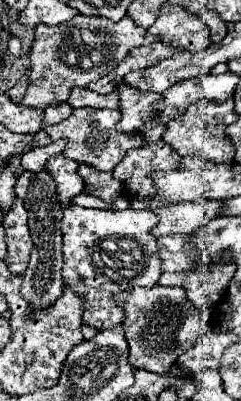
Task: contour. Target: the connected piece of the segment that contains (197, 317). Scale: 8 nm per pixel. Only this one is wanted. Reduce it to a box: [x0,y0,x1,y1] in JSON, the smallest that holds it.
[118,287,208,373]

